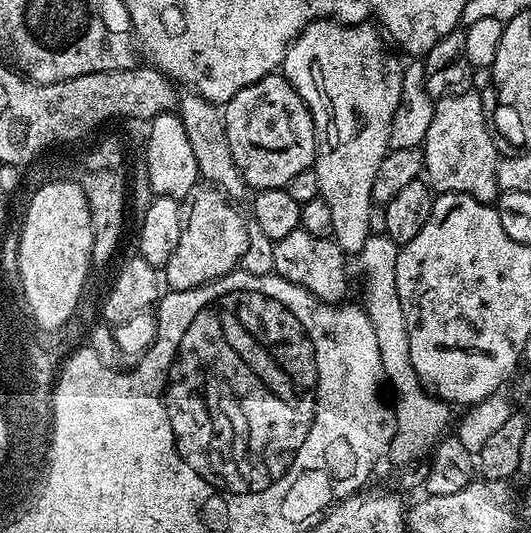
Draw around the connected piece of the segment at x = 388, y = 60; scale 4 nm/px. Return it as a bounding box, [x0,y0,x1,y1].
[283,20,403,254]

